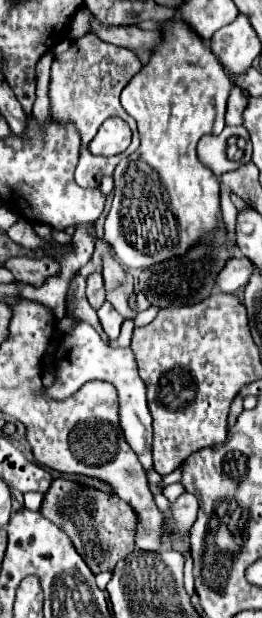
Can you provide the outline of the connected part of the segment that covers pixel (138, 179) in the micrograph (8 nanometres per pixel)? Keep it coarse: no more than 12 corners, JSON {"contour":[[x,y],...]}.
{"contour":[[174,20],[122,90],[138,150],[114,170],[104,240],[126,268],[220,226],[196,156],[230,78]]}

